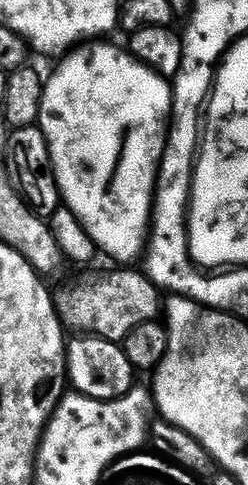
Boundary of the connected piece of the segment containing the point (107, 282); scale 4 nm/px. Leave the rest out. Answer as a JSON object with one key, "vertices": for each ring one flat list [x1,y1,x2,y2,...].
{"vertices":[[132,267,117,269,120,269,117,273,108,273,97,281,76,285,69,293,55,296,56,312,69,330,77,329,75,332,80,335,95,335,107,341,123,343,134,327,150,323,161,316,162,293,156,284,143,272,135,273]]}

